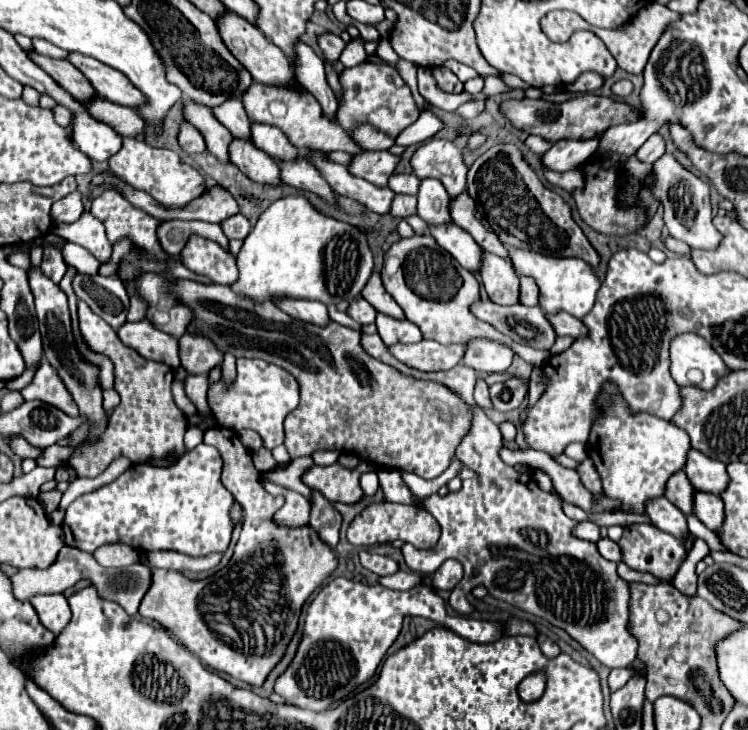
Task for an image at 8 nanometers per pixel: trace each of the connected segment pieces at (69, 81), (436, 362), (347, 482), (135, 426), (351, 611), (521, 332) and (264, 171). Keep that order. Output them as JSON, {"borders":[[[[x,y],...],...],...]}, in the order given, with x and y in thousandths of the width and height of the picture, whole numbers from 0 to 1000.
{"borders":[[[[49,71],[41,74],[41,82],[47,88],[52,88],[66,104],[71,104],[71,110],[76,115],[82,115],[100,137],[106,137],[108,142],[116,140],[124,129],[130,132],[127,121],[122,121],[122,112],[92,85],[92,82],[71,82],[63,77],[55,77]]],[[[563,466],[557,471],[528,471],[523,485],[541,496],[544,501],[576,510],[576,507],[600,507],[616,496],[622,471],[590,474],[579,466]]],[[[453,633],[437,641],[418,638],[416,644],[405,649],[405,660],[413,668],[426,671],[440,688],[472,690],[485,679],[483,666],[480,666],[480,652],[488,644],[499,644],[499,638],[491,633],[483,633],[477,644],[461,644]]],[[[106,414],[106,449],[108,458],[114,463],[114,468],[119,471],[122,479],[135,482],[140,488],[146,488],[154,499],[154,534],[160,542],[160,552],[156,562],[151,562],[151,567],[146,570],[146,581],[140,595],[132,600],[132,605],[127,605],[122,614],[106,616],[98,627],[95,627],[95,638],[103,644],[106,652],[119,652],[127,655],[132,652],[154,627],[159,625],[170,625],[178,636],[197,636],[202,630],[229,630],[234,627],[234,633],[247,622],[247,608],[245,608],[245,595],[247,595],[247,567],[234,556],[231,542],[229,542],[229,523],[231,523],[231,507],[223,499],[213,499],[205,493],[194,493],[191,488],[186,488],[178,477],[167,474],[159,460],[154,458],[154,452],[138,438],[132,436],[114,414]]],[[[448,792],[418,819],[410,836],[405,877],[394,904],[370,929],[368,948],[381,962],[418,975],[432,975],[459,962],[467,951],[472,951],[480,940],[501,926],[504,912],[517,896],[517,888],[528,879],[536,863],[539,844],[574,847],[600,863],[608,863],[622,877],[640,882],[654,882],[672,871],[672,860],[667,860],[672,852],[600,844],[595,836],[595,822],[568,800],[560,800],[544,811],[528,811],[509,800],[488,803],[464,792]]],[[[640,411],[630,419],[630,427],[640,433],[640,438],[659,444],[683,466],[718,479],[737,479],[745,466],[737,441],[721,419],[667,419],[656,411]]],[[[311,192],[309,195],[309,222],[336,247],[346,252],[376,252],[373,225],[357,214],[354,208],[344,205],[330,192]]]]}

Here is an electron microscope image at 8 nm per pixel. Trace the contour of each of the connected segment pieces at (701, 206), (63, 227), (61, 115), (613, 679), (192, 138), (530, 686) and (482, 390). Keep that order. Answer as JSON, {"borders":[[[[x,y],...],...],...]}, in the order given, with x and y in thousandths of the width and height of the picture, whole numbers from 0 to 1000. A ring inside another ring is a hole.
{"borders":[[[[889,211],[881,216],[881,222],[873,225],[876,236],[876,268],[886,277],[889,282],[889,310],[894,315],[894,323],[913,329],[924,340],[937,340],[937,342],[956,342],[964,334],[964,321],[951,304],[951,277],[948,277],[948,252],[943,252],[937,244],[926,241],[918,236],[897,211]]],[[[114,290],[103,304],[74,307],[68,318],[74,318],[76,323],[87,323],[87,329],[92,329],[92,332],[108,334],[135,362],[143,362],[148,356],[148,334],[146,334],[143,323],[140,323],[140,312],[119,290]]],[[[76,144],[70,152],[76,170],[84,174],[95,173],[96,153],[94,151],[90,151],[86,145]]],[[[825,915],[825,918],[817,918],[817,923],[814,923],[814,942],[817,942],[817,948],[828,945],[830,940],[836,940],[838,932],[841,932],[844,926],[846,926],[846,923],[844,923],[841,915]]],[[[245,170],[242,173],[242,181],[239,181],[242,186],[239,186],[239,197],[242,197],[242,203],[247,205],[247,208],[253,208],[253,211],[269,211],[269,208],[274,208],[277,203],[274,203],[274,192],[271,192],[271,186],[269,186],[269,181],[261,175],[261,173],[255,173],[255,170]]],[[[718,921],[718,923],[706,926],[694,937],[694,953],[697,953],[702,962],[719,959],[729,945],[730,932],[731,927],[726,921]]],[[[638,518],[632,542],[635,542],[635,551],[638,551],[643,559],[648,559],[648,562],[651,562],[651,559],[656,559],[656,548],[654,548],[654,532],[651,532],[651,523],[648,523],[646,518]]]]}

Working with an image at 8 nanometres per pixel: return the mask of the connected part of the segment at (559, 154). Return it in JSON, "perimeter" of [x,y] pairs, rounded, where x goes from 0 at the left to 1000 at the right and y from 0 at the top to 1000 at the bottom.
{"perimeter":[[[750,192],[726,211],[726,225],[742,236],[758,236],[787,219],[798,205],[798,192]]]}

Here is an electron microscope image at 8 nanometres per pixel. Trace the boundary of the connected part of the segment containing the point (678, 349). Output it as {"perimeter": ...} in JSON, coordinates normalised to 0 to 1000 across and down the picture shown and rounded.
{"perimeter":[[[902,460],[897,468],[897,515],[908,529],[924,529],[924,507],[937,510],[937,523],[932,526],[937,534],[953,534],[956,526],[977,510],[967,490],[951,477],[951,471],[943,471],[937,460]]]}

